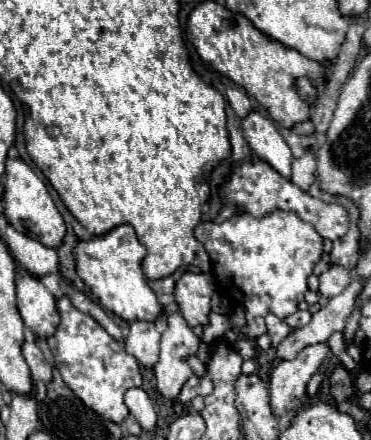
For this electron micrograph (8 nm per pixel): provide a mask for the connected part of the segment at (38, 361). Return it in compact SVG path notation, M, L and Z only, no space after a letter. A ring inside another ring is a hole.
M25 342L21 350L23 350L23 356L25 356L25 360L27 360L29 368L31 368L33 380L35 382L41 380L45 384L51 382L51 366L45 362L45 358L43 358L41 350L37 348L37 344L35 342Z

